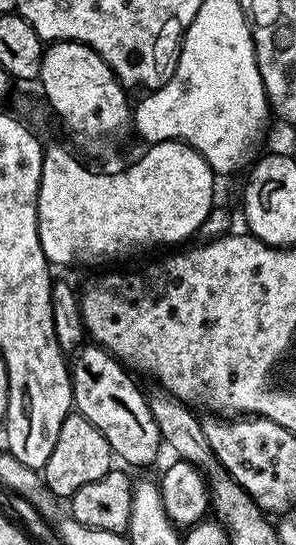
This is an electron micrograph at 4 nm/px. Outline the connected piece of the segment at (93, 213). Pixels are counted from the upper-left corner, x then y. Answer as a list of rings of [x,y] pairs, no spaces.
[[[181,140],[158,142],[143,150],[145,152],[121,172],[91,172],[62,145],[52,144],[44,148],[38,186],[38,242],[49,265],[108,264],[111,260],[136,256],[159,244],[183,245],[188,242],[183,240],[199,233],[202,222],[206,222],[206,214],[210,214],[214,207],[212,195],[216,192],[217,177],[206,158]]]

